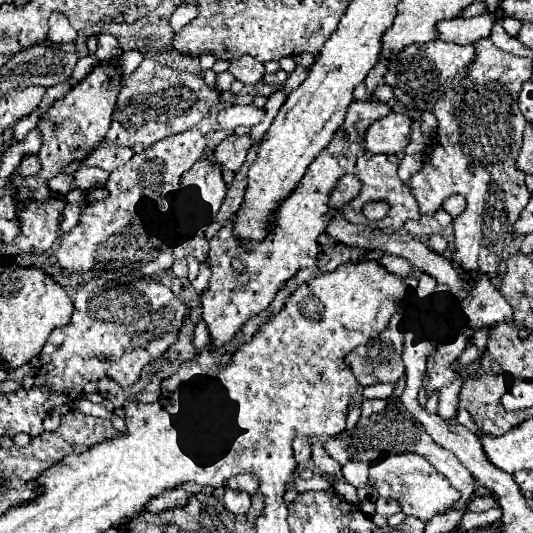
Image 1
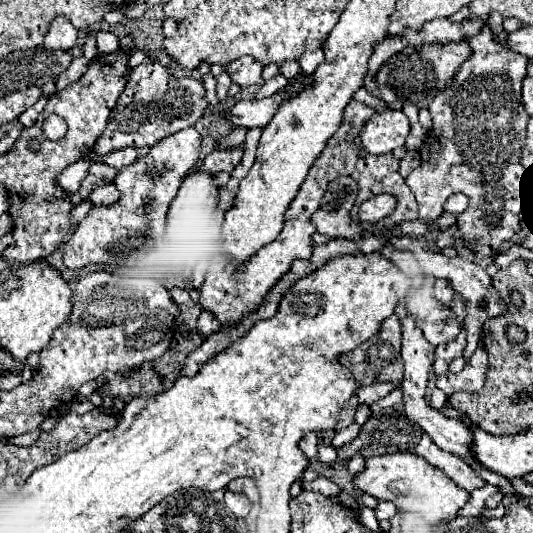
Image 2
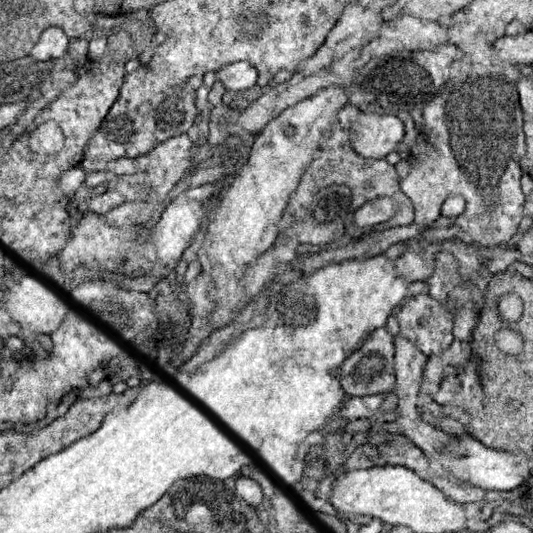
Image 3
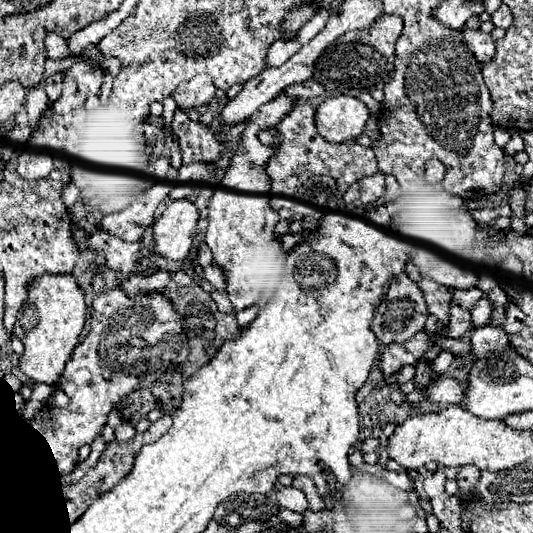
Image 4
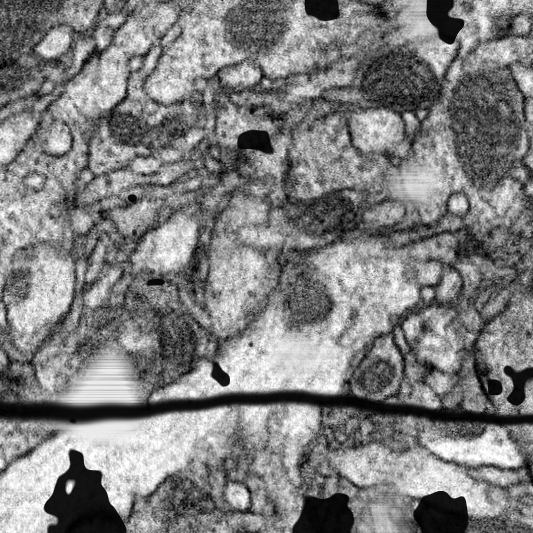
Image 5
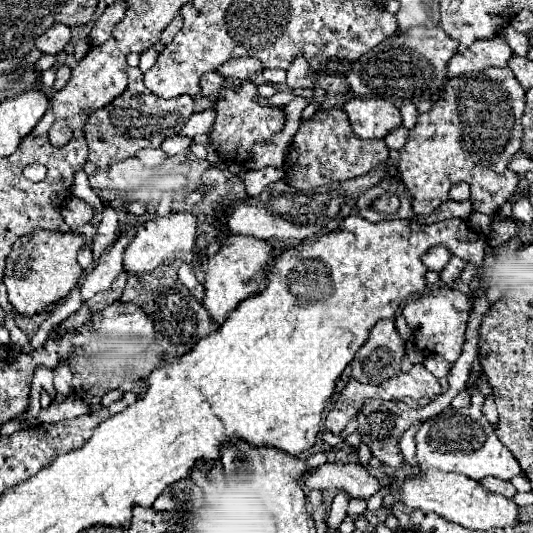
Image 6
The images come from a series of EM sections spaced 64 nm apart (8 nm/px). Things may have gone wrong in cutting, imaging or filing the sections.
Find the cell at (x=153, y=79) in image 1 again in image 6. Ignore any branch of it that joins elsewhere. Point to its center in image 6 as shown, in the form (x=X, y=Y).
(x=119, y=130)

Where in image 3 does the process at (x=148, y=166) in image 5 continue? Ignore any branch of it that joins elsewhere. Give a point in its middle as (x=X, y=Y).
(x=121, y=168)

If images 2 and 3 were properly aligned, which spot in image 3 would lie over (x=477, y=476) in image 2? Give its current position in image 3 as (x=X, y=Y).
(x=466, y=489)

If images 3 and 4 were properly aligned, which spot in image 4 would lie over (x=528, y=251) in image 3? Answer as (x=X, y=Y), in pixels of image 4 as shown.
(x=516, y=204)

